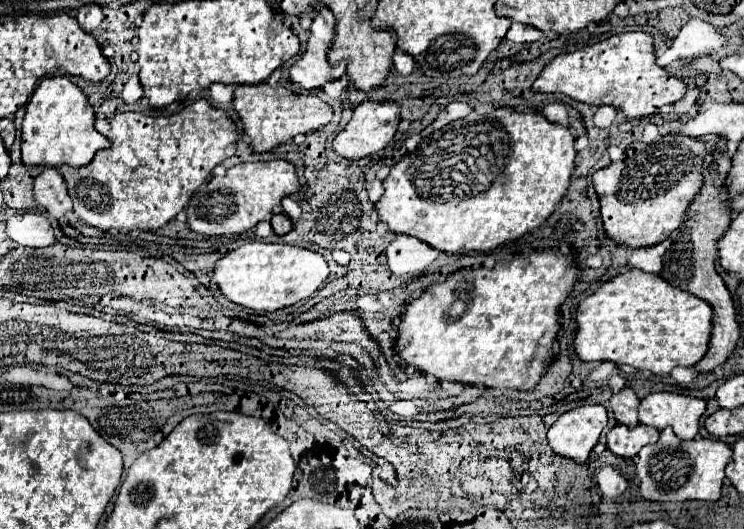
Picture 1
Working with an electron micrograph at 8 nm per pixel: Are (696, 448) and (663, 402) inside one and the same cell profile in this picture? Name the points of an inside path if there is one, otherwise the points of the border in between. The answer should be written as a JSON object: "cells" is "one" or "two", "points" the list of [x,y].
{"cells":"two","points":[[660,432],[663,431],[663,429],[670,427],[675,432],[675,435],[679,437],[679,439],[691,440],[699,436]]}

